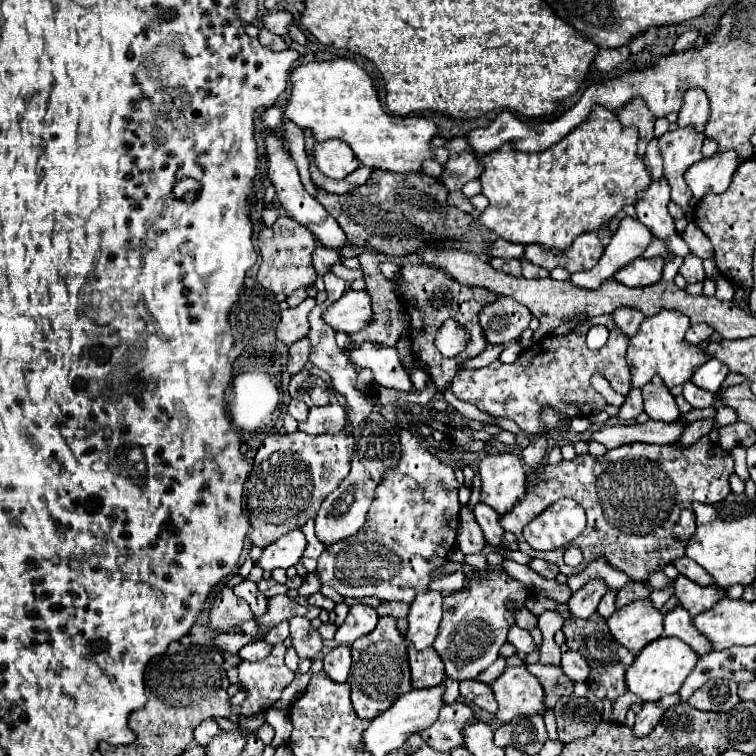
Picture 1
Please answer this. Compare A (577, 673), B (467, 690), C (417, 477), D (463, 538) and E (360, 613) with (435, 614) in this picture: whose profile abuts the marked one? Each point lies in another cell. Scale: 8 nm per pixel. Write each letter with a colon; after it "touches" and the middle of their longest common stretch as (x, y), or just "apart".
A: apart
B: apart
C: touches (416, 596)
D: apart
E: apart

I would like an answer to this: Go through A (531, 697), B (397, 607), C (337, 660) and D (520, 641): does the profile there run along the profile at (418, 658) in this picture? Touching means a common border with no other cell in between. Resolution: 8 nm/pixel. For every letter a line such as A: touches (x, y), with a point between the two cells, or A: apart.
A: apart
B: apart
C: apart
D: apart

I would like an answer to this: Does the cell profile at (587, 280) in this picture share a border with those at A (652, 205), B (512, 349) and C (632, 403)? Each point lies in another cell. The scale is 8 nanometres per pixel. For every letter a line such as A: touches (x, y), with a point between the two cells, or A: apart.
A: touches (646, 225)
B: apart
C: apart

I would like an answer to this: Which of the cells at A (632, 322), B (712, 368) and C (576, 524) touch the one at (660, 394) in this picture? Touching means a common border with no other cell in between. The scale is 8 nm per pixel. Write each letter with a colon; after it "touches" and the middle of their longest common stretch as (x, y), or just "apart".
A: apart
B: apart
C: apart

